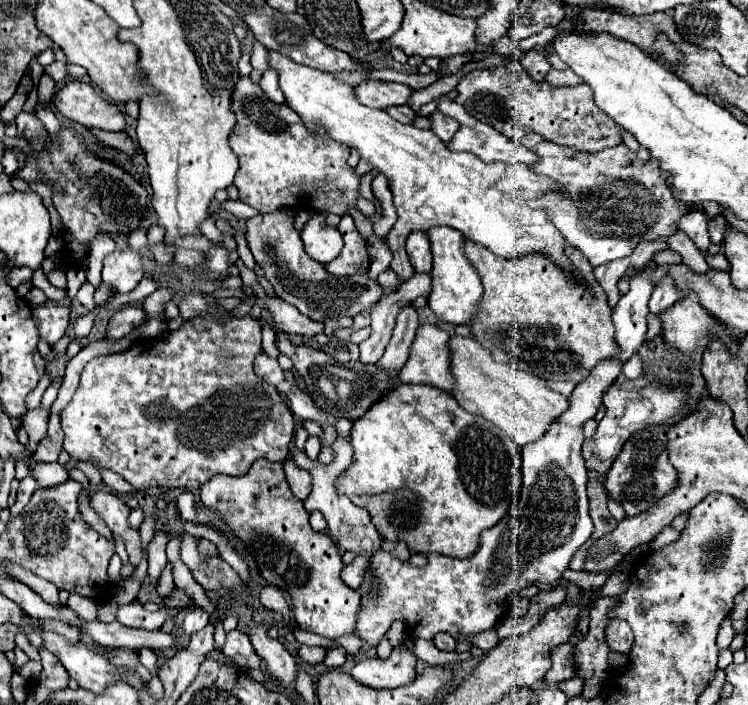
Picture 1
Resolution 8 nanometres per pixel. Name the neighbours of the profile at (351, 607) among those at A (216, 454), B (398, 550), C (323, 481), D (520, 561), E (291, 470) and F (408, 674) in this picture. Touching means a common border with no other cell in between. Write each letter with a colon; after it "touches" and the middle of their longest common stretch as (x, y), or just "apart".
A: touches (242, 474)
B: apart
C: touches (334, 541)
D: touches (356, 615)
E: touches (289, 485)
F: apart

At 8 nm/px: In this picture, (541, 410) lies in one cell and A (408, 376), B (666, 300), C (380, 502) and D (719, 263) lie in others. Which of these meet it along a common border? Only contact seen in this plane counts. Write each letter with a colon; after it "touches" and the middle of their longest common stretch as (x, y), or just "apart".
A: touches (450, 364)
B: apart
C: touches (484, 419)
D: apart

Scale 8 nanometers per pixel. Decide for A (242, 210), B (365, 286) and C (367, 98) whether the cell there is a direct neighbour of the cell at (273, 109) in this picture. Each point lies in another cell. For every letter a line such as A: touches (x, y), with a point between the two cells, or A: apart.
A: touches (249, 205)
B: touches (272, 212)
C: apart

